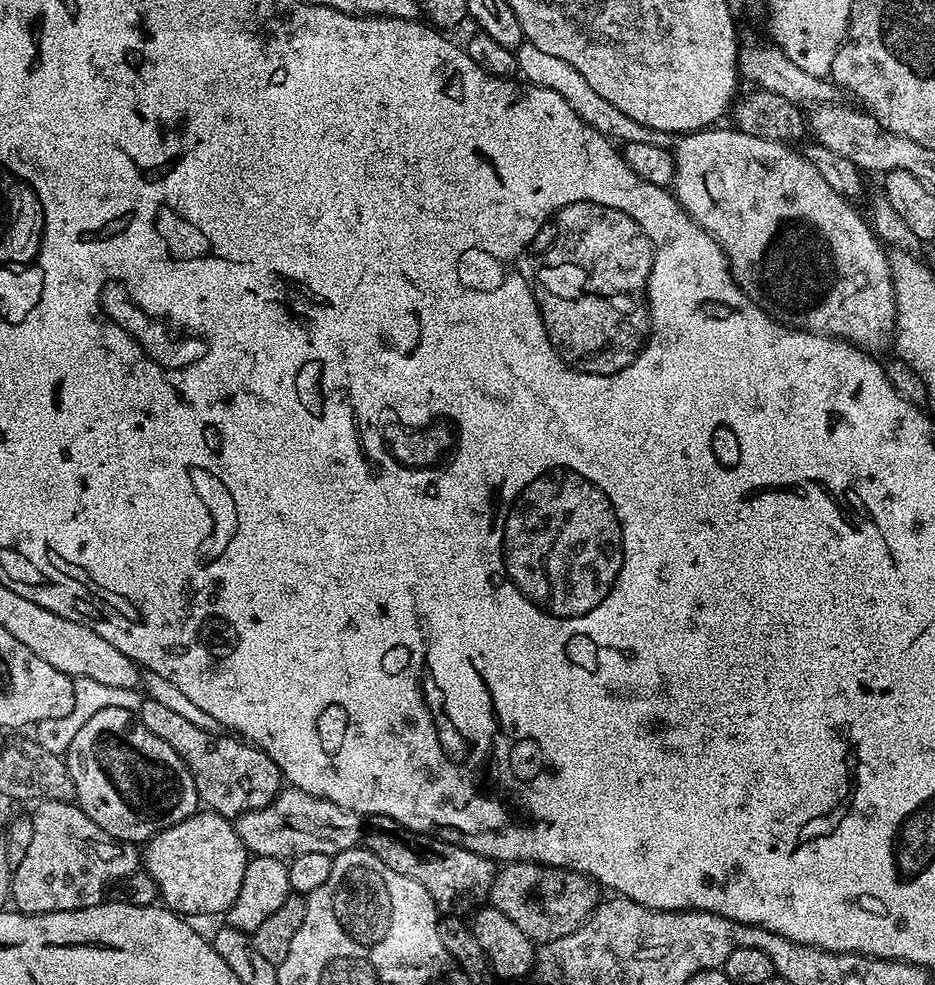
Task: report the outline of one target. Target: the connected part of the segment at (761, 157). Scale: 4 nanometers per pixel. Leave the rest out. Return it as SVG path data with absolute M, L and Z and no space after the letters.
M713 126L704 129L702 132L689 132L681 135L674 144L674 155L676 157L676 173L670 185L671 191L674 193L677 202L686 209L688 215L692 217L694 222L698 222L698 226L702 226L708 231L712 237L718 241L721 250L726 254L728 265L732 267L732 277L736 279L736 284L743 290L755 304L760 305L765 312L776 317L782 324L788 325L789 328L800 328L803 332L820 332L823 336L835 336L838 340L849 340L857 348L862 348L866 352L873 354L880 354L883 348L891 349L894 344L894 333L896 332L896 299L894 298L894 282L892 281L892 262L889 253L886 251L885 245L876 237L871 223L863 215L859 216L858 213L852 209L853 205L842 194L838 194L838 190L830 187L830 182L826 182L826 178L822 178L822 174L813 164L808 161L799 151L795 152L795 147L787 144L781 144L779 140L767 140L766 138L754 138L745 132L737 132L735 127L727 126L728 128L720 128L724 126Z

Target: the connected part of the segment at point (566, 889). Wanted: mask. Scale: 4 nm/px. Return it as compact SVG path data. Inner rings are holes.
M508 862L497 871L488 900L491 907L502 910L502 914L533 942L547 942L562 938L585 924L596 905L601 903L602 892L589 877L572 868Z

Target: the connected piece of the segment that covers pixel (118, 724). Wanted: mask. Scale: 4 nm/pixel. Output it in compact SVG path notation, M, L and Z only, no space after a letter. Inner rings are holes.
M110 706L110 710L98 710L82 730L70 742L66 753L68 773L74 782L75 803L106 834L126 844L143 845L164 828L174 826L190 818L201 807L200 795L194 786L190 770L162 738L158 738L130 710Z

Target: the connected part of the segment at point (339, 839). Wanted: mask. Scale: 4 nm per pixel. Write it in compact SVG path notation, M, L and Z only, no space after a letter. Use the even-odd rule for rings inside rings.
M291 786L280 791L262 810L242 814L235 825L245 848L257 856L291 858L302 854L326 854L333 857L357 847L362 840L360 813Z

